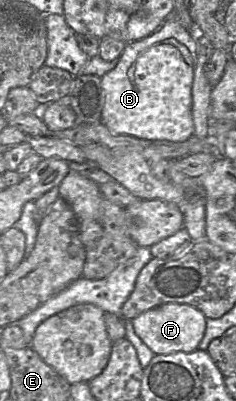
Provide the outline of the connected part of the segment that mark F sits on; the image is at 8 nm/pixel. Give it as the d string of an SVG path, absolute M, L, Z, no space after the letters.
M166 303L141 313L131 322L135 333L154 354L170 354L197 350L206 330L206 319L206 316L192 305Z

